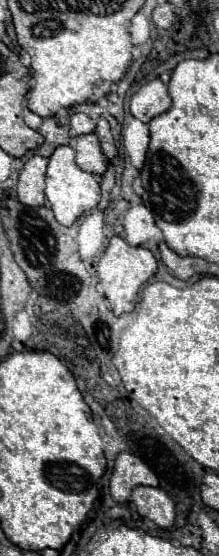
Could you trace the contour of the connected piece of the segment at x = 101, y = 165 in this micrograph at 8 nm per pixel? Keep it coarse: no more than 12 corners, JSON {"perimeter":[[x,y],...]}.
{"perimeter":[[96,134],[76,138],[76,164],[102,176],[108,160]]}

